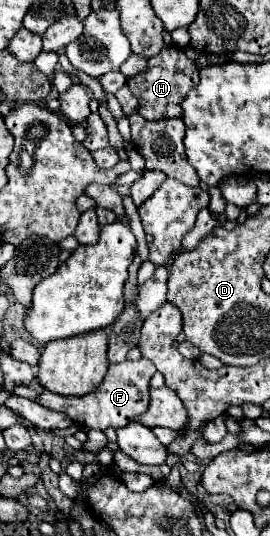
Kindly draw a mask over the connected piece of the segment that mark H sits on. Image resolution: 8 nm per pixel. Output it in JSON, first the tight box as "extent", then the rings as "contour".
{"extent":[127,45,199,121],"contour":[[[171,45],[171,47],[163,47],[163,51],[159,55],[155,55],[155,59],[149,59],[147,69],[143,73],[131,77],[127,81],[127,87],[139,101],[137,113],[147,121],[159,121],[159,119],[167,119],[167,117],[181,117],[181,113],[183,113],[181,103],[187,97],[187,93],[193,87],[197,87],[197,83],[199,83],[197,65],[181,49]]]}

